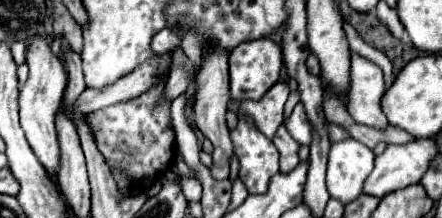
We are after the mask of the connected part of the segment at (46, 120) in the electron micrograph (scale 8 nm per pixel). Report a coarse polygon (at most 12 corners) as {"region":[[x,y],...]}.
{"region":[[48,42],[26,50],[20,126],[40,164],[58,176],[54,122],[66,70]]}

